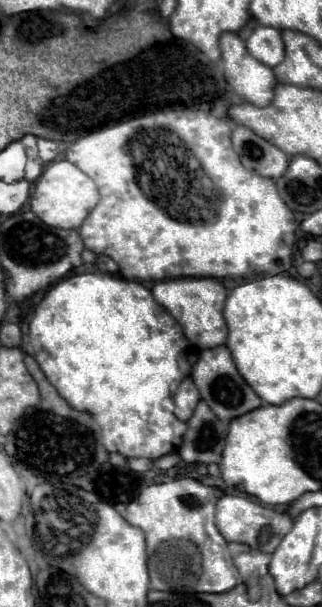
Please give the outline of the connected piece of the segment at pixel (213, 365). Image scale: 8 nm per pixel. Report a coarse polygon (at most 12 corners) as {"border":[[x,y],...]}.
{"border":[[226,345],[192,369],[200,397],[230,421],[262,405]]}

